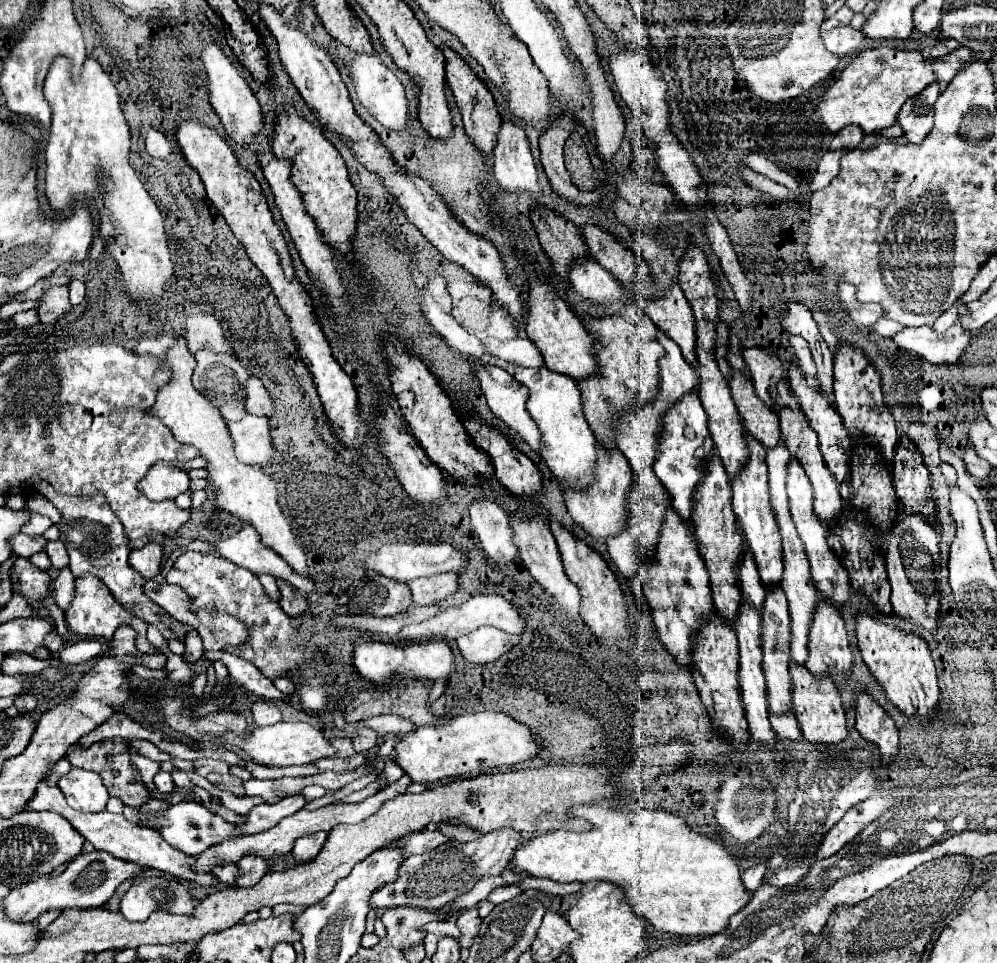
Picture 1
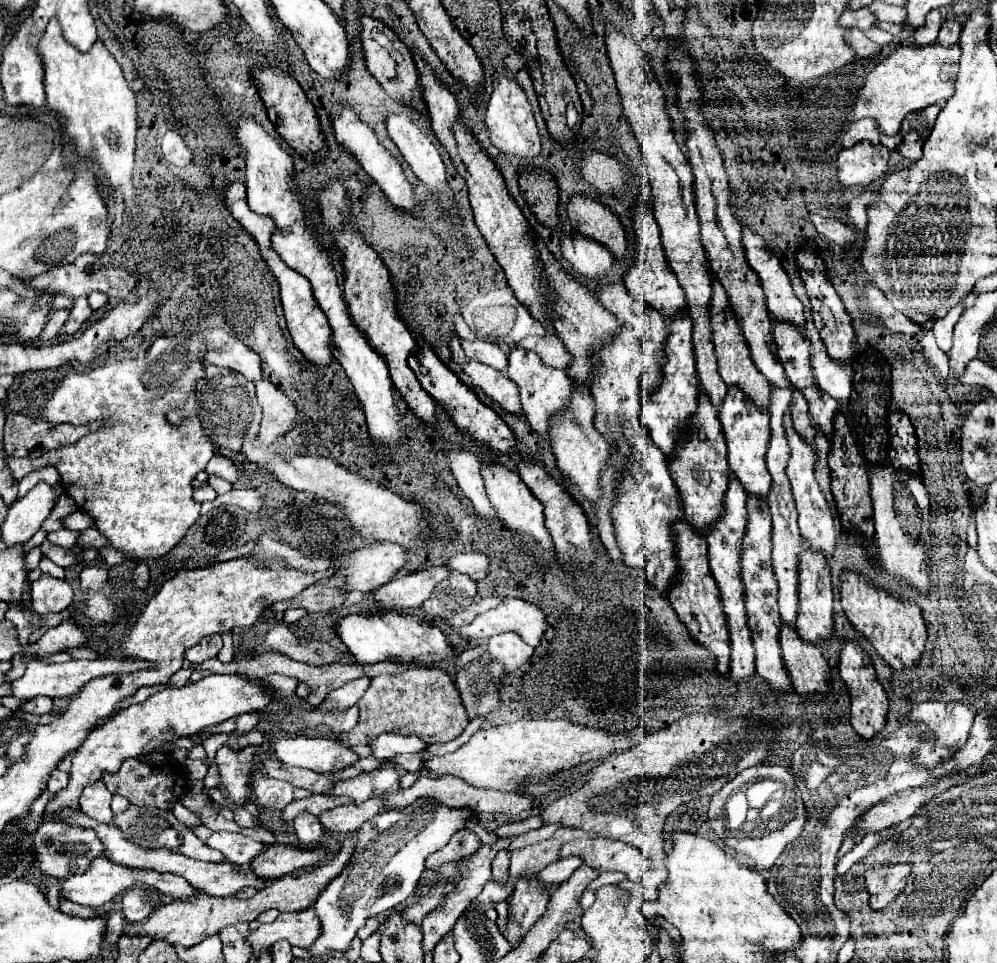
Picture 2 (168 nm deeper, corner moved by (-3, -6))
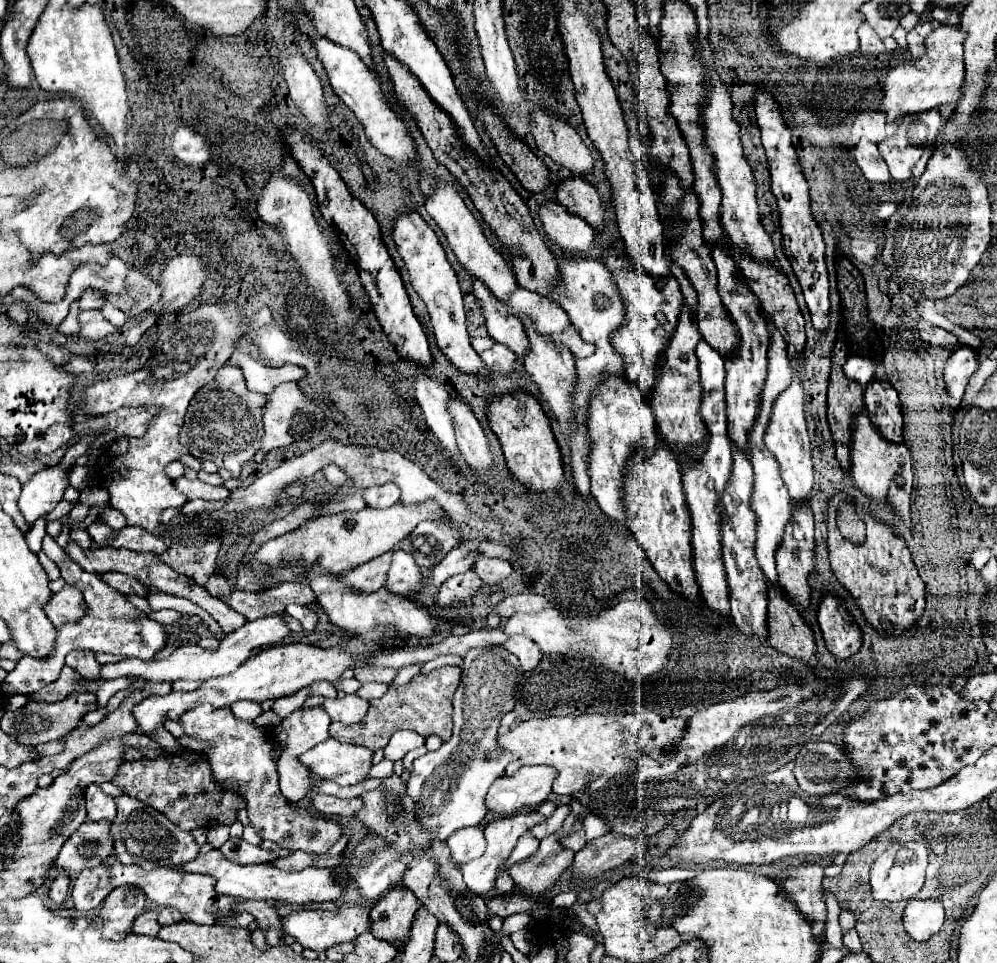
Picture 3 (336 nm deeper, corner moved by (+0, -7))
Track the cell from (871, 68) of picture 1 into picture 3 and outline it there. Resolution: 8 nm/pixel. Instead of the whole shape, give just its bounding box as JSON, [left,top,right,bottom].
[877,27,965,123]

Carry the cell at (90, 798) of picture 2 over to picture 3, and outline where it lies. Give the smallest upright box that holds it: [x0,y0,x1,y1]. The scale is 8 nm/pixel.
[85,785,117,823]

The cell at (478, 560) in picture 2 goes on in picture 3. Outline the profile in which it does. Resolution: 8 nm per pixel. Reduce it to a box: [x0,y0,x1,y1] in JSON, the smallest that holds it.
[471,555,513,585]

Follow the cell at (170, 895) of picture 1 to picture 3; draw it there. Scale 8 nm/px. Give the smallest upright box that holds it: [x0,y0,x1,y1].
[99,885,145,939]

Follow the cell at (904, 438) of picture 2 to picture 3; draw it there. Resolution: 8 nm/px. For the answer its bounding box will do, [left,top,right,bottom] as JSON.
[865,379,903,443]

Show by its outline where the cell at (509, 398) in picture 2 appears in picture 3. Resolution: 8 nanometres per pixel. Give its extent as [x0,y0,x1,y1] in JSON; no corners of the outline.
[393,213,491,379]

